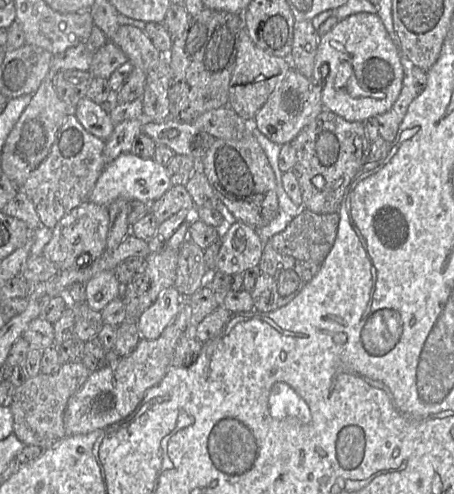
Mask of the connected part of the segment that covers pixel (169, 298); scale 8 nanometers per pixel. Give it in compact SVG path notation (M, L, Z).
M175 287L163 291L136 323L141 339L158 338L177 315L180 307L181 295Z

